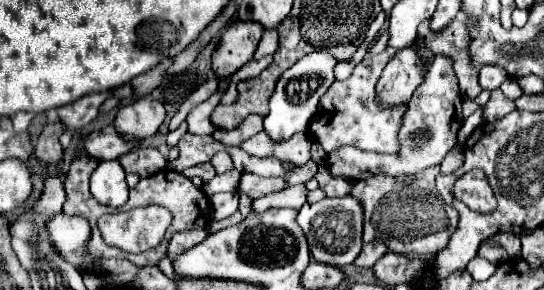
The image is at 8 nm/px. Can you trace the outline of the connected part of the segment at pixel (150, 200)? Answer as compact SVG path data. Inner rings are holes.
M162 171L158 175L146 177L142 179L134 189L132 189L132 207L144 207L144 205L160 205L164 209L168 209L172 213L172 225L168 227L168 239L172 237L172 233L176 231L184 231L184 229L192 229L196 225L196 221L202 217L202 205L208 205L208 199L204 201L204 195L198 187L192 185L192 181L188 177L184 177L178 171Z

